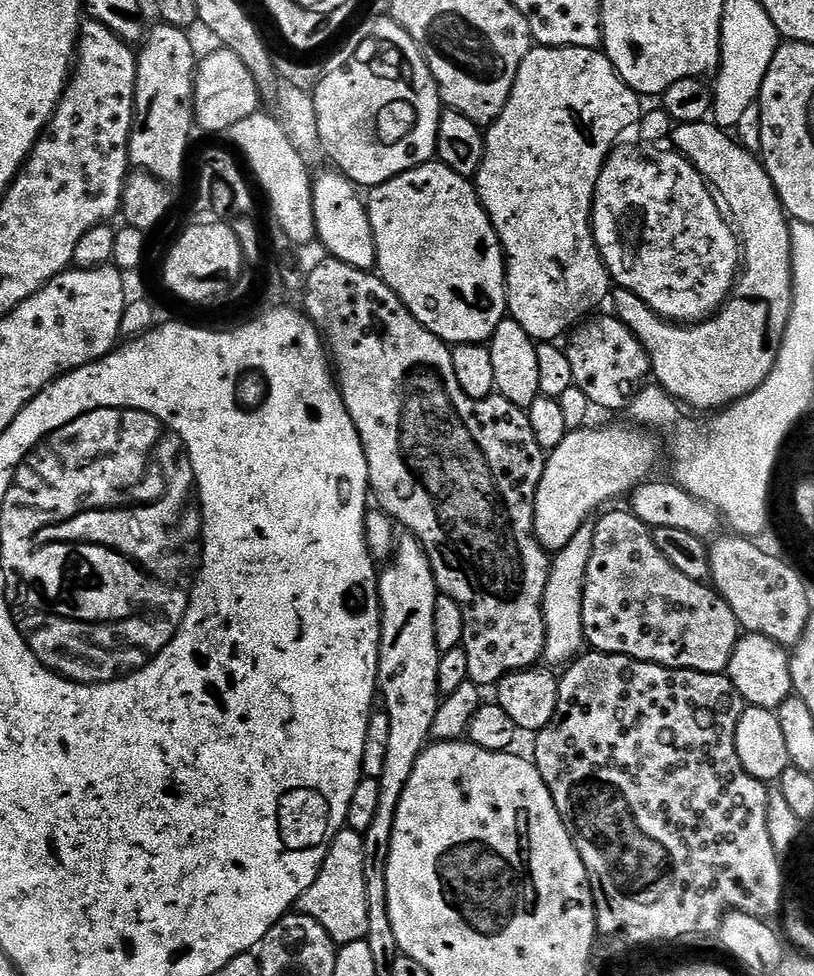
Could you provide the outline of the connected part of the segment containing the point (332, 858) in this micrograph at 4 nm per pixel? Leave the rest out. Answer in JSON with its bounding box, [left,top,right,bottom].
[298,826,368,946]

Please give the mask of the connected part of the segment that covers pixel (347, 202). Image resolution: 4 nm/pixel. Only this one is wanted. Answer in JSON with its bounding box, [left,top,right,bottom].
[312,170,376,268]

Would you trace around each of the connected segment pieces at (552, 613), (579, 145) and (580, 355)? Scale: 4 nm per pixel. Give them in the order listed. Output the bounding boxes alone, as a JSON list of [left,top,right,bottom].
[[543,523,594,666],[474,46,642,342],[566,314,651,411]]

